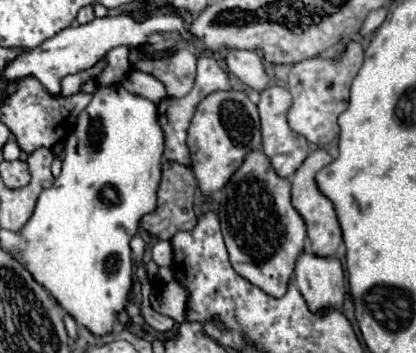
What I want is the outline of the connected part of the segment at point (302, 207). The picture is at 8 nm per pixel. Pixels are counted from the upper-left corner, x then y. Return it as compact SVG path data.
M317 149L303 161L303 165L297 169L297 173L291 179L291 203L293 203L293 207L297 209L297 213L303 217L303 221L307 225L311 251L317 257L333 257L337 247L343 243L341 227L339 227L339 221L337 221L337 215L335 215L335 209L333 209L333 203L327 197L321 195L321 191L317 189L317 183L315 183L315 173L319 169L323 169L325 165L329 165L331 161L333 159L329 157L327 151Z

